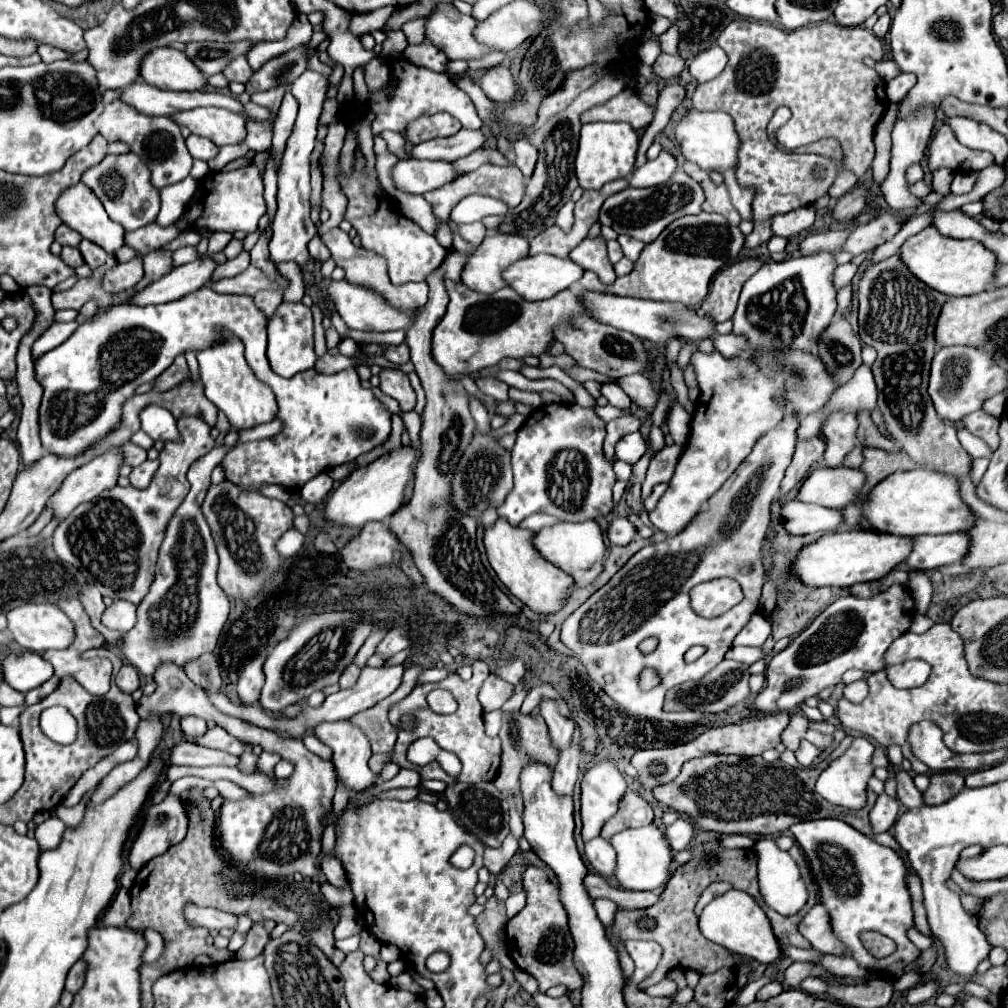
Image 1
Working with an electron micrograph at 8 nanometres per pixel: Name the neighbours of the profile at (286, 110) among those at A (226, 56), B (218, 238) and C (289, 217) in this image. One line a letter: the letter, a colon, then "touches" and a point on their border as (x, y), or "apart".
A: apart
B: apart
C: touches (293, 124)

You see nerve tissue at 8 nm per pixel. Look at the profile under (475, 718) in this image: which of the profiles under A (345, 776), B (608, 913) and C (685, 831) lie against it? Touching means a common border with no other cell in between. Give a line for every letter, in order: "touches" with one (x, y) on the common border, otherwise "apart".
A: touches (371, 768)
B: apart
C: apart

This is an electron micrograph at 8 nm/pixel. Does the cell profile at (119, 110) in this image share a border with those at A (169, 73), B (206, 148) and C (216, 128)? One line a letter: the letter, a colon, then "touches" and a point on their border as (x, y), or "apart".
A: apart
B: touches (188, 149)
C: touches (174, 121)

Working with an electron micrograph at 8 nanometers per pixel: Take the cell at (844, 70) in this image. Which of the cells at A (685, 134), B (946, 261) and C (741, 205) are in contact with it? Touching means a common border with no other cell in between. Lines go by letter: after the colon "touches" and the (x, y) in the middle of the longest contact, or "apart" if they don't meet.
A: touches (733, 125)
B: apart
C: touches (753, 200)

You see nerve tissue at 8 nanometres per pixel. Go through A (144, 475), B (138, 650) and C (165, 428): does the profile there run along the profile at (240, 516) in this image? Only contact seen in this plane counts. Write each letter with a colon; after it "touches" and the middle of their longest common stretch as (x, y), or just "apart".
A: apart
B: touches (214, 544)
C: apart

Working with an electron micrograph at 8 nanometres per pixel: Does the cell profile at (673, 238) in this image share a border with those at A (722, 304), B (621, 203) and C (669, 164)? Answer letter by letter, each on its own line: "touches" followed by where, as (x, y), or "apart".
A: touches (713, 276)
B: touches (670, 223)
C: apart

